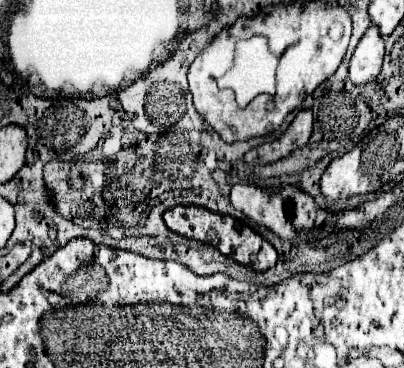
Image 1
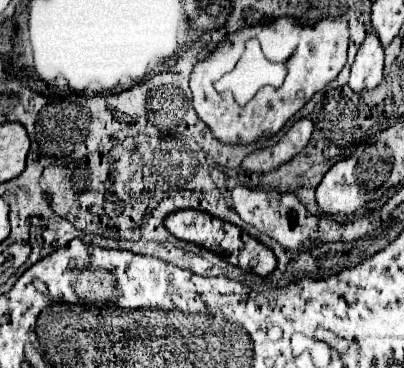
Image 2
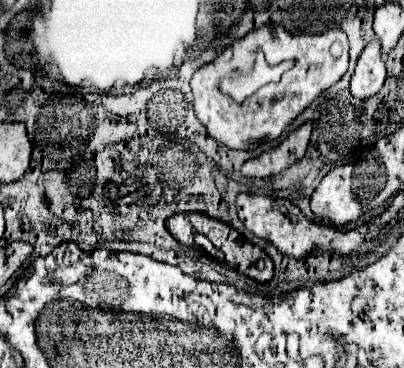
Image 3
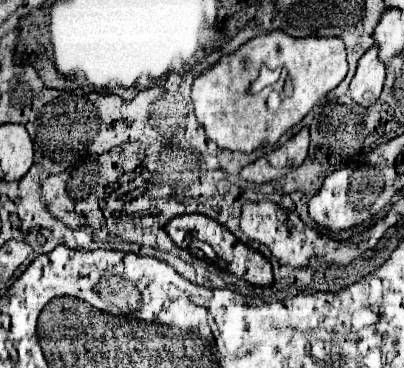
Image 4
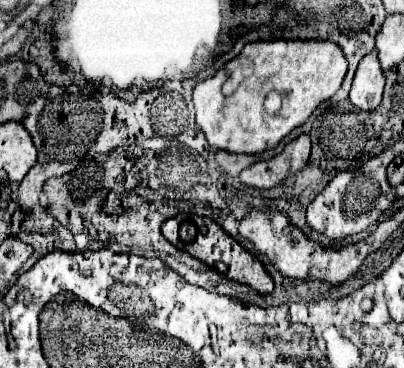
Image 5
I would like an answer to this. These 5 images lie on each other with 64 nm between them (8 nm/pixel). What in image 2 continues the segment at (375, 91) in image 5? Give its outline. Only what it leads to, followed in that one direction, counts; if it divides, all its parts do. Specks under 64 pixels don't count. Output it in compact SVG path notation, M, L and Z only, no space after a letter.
M372 32L364 44L360 44L358 54L354 58L352 70L350 70L350 88L354 92L372 90L382 82L382 66L384 66L384 48Z

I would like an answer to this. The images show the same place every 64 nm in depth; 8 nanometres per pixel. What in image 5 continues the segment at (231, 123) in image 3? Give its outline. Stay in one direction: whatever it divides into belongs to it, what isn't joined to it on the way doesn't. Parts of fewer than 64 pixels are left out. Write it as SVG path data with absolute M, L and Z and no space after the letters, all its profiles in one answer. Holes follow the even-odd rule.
M258 40L258 42L250 42L242 48L240 56L236 56L234 60L224 64L224 68L220 68L214 76L196 84L194 94L192 94L194 108L196 108L196 124L206 134L206 140L220 150L228 150L228 152L236 152L236 154L258 154L258 152L270 150L292 128L304 124L306 118L314 112L314 108L320 102L328 100L332 94L338 92L338 88L342 86L342 80L346 76L346 70L348 70L348 62L344 58L344 52L334 42L324 42L324 40ZM232 78L240 78L240 82L234 84L232 90L226 92L224 86ZM270 90L278 90L278 94L282 96L282 108L274 116L264 110L264 98Z

